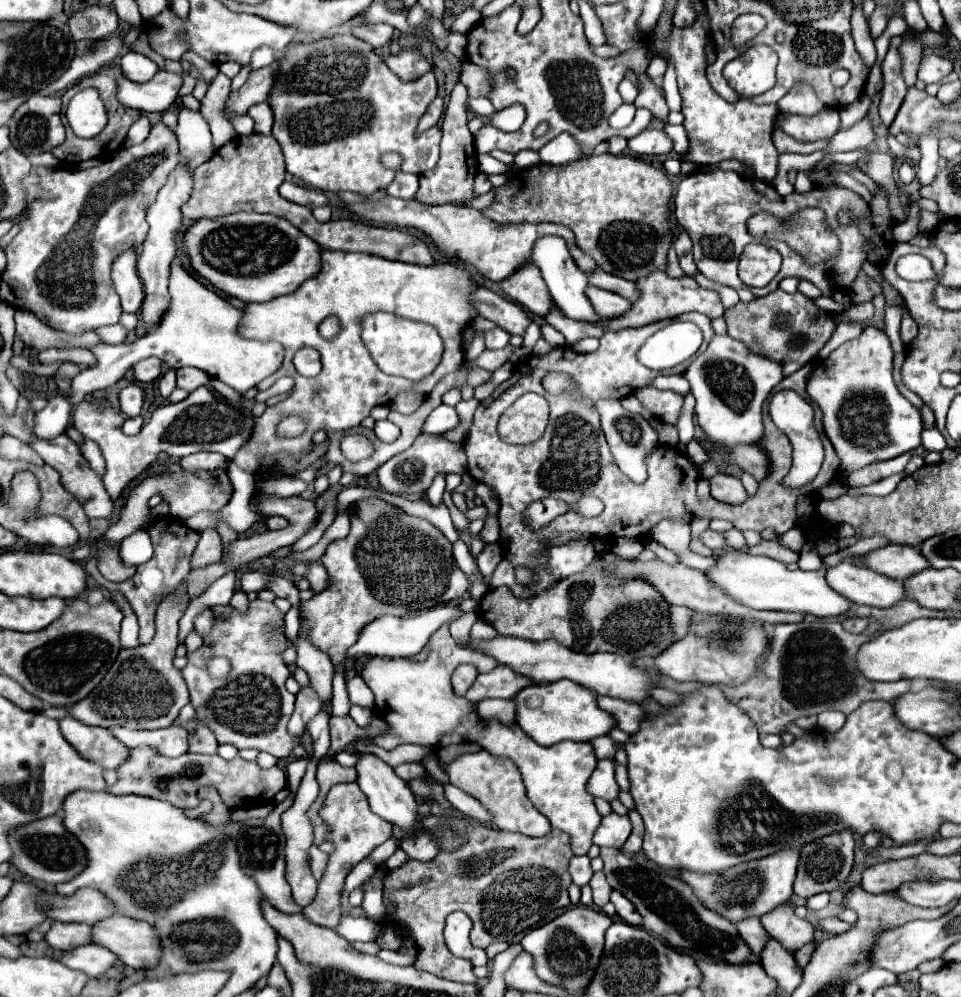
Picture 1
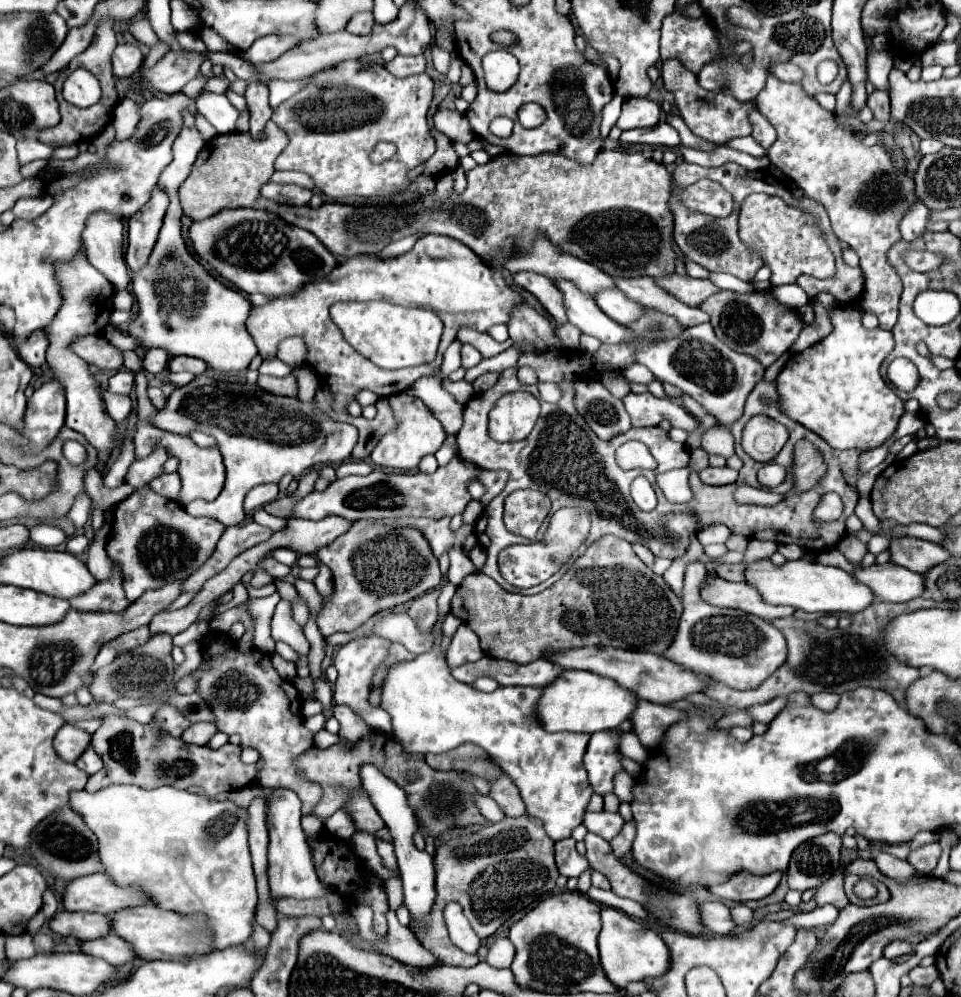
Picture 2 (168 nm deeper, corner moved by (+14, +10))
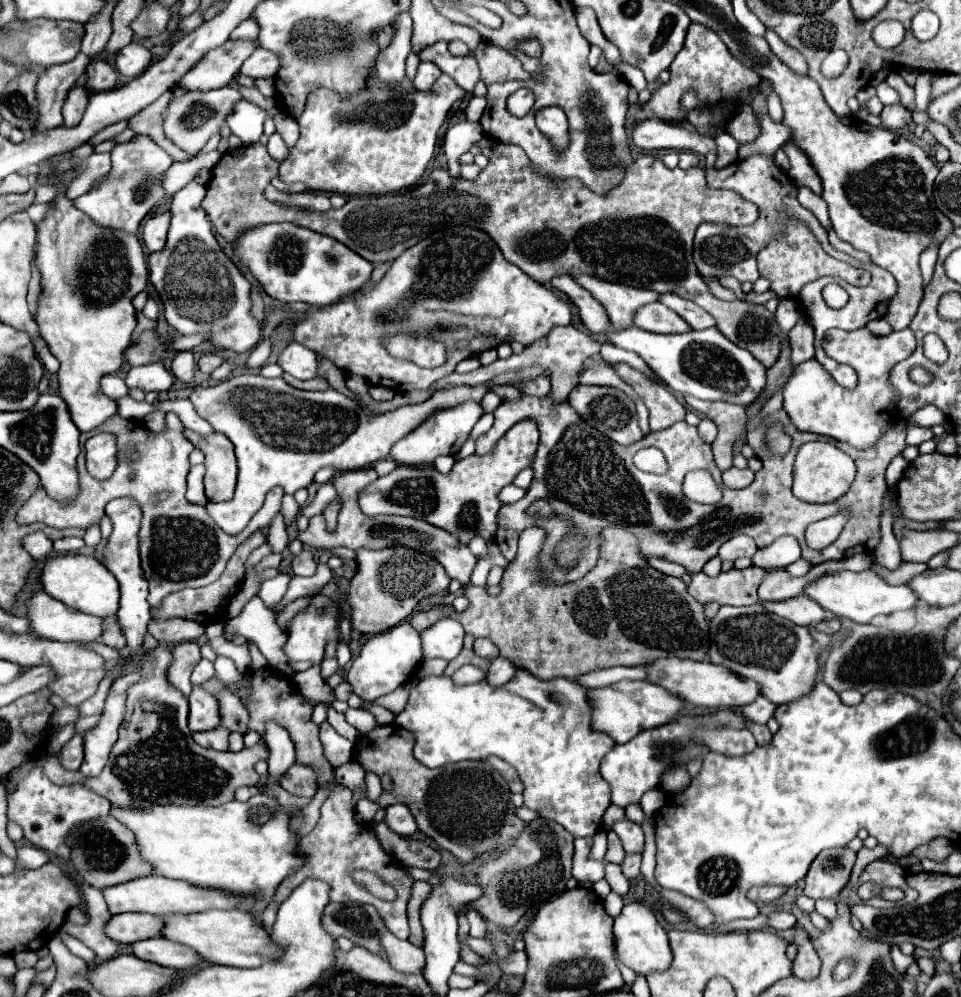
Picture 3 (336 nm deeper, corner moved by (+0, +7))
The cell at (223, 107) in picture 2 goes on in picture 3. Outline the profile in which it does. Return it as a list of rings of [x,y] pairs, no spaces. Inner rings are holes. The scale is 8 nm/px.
[[[238,102],[234,114],[228,116],[228,126],[234,136],[238,136],[244,144],[254,144],[260,140],[264,132],[264,122],[268,118],[268,112],[256,104],[252,104],[252,114],[248,102]]]

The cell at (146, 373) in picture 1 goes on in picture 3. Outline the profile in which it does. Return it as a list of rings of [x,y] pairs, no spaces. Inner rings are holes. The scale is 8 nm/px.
[[[178,352],[176,358],[172,360],[172,374],[188,384],[194,380],[194,374],[196,374],[196,360],[194,360],[194,352]]]

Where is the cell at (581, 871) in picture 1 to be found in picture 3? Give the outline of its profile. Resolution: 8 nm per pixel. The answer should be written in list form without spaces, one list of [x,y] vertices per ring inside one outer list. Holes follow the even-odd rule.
[[[576,838],[574,842],[576,852],[574,852],[574,868],[572,874],[578,882],[598,882],[604,878],[604,862],[590,860],[590,848],[592,848],[592,838]]]

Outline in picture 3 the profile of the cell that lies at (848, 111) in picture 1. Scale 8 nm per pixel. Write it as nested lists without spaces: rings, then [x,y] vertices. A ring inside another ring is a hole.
[[[880,82],[876,86],[876,94],[884,106],[888,106],[888,104],[902,104],[898,92],[894,88],[890,88],[886,82]]]

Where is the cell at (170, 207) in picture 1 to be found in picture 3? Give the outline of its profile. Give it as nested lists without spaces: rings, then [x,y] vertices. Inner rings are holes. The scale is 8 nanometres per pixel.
[[[170,212],[152,216],[152,218],[148,218],[144,222],[142,238],[144,238],[144,244],[146,244],[146,248],[150,252],[156,252],[156,250],[162,250],[164,248],[168,226],[170,226]]]

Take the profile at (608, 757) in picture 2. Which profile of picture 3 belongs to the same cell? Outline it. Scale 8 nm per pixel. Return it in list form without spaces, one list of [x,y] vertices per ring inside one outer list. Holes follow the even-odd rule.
[[[734,708],[718,710],[712,714],[704,714],[704,716],[682,716],[656,730],[644,730],[644,734],[632,738],[632,742],[614,746],[608,752],[608,756],[604,756],[602,768],[600,768],[604,780],[608,780],[612,786],[612,804],[622,806],[622,808],[626,808],[628,804],[640,804],[640,798],[648,790],[654,790],[660,786],[662,774],[666,770],[674,768],[674,750],[676,750],[676,766],[686,766],[690,760],[696,760],[698,756],[704,756],[708,752],[704,744],[700,744],[700,742],[696,744],[692,740],[696,728],[712,730],[712,728],[722,728],[722,726],[742,730],[742,728],[746,728],[746,718],[740,712],[736,712]]]

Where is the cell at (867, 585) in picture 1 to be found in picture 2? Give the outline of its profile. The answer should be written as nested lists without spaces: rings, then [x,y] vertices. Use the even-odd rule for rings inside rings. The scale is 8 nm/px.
[[[884,563],[884,565],[870,565],[870,567],[856,567],[852,577],[870,587],[874,599],[878,601],[894,601],[904,603],[924,593],[924,577],[914,571],[906,571],[904,567]]]

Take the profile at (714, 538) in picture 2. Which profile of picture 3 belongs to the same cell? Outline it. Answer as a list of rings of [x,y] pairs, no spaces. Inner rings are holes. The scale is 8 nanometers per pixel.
[[[736,536],[736,538],[732,538],[732,540],[728,540],[722,548],[720,548],[720,558],[722,560],[730,560],[730,562],[734,562],[736,558],[752,558],[754,556],[754,552],[756,552],[758,548],[756,548],[756,544],[754,544],[754,540],[752,538],[748,538],[748,536]]]

